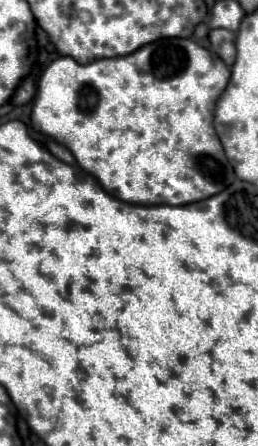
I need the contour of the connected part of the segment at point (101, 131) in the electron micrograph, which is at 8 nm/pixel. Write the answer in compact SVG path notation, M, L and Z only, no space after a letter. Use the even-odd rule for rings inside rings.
M163 38L163 40L151 42L151 44L135 50L133 54L117 56L117 58L101 58L91 64L79 64L71 56L61 56L49 64L49 68L43 72L41 80L38 81L39 88L37 88L31 120L33 120L35 130L39 130L39 132L55 138L59 144L67 146L73 152L79 166L87 174L95 176L107 194L111 194L123 202L129 202L129 204L171 204L171 206L191 204L195 200L205 200L205 198L221 192L227 184L231 184L235 180L235 174L223 154L223 146L213 128L215 102L217 102L219 94L223 92L223 86L227 86L227 78L231 78L231 72L223 64L223 60L219 56L215 56L213 52L209 52L207 48L199 46L193 38Z

